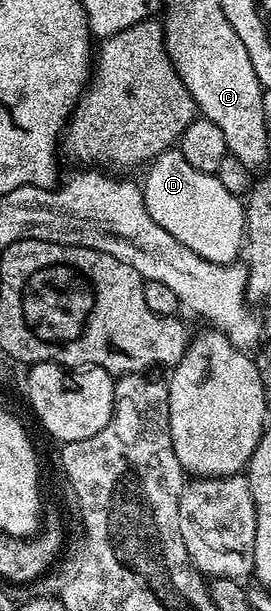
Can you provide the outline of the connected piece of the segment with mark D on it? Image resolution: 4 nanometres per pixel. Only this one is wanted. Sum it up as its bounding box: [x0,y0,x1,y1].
[142,147,246,264]

